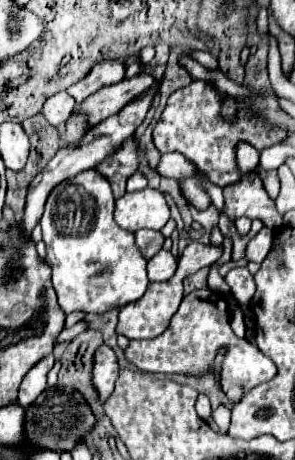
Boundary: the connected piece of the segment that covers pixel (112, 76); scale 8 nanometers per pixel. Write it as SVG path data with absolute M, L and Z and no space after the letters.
M110 59L110 61L100 61L96 63L86 77L82 77L78 83L68 87L68 93L76 99L80 105L88 95L96 93L100 87L114 85L124 79L126 73L126 59Z

